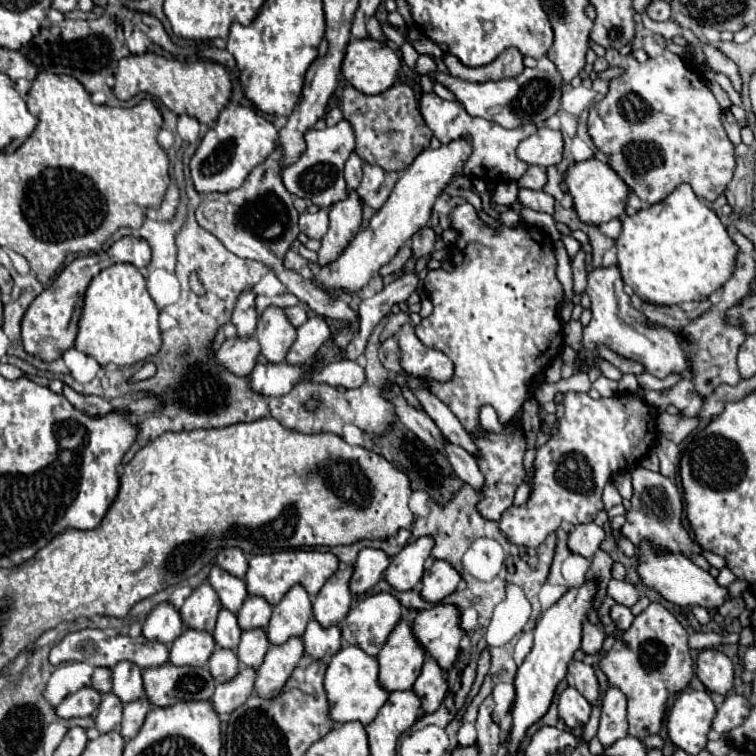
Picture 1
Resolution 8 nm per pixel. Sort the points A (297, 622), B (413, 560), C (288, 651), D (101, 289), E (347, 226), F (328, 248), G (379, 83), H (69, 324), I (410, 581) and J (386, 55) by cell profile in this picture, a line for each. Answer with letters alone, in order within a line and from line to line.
A
B I
C
D
E F
G J
H

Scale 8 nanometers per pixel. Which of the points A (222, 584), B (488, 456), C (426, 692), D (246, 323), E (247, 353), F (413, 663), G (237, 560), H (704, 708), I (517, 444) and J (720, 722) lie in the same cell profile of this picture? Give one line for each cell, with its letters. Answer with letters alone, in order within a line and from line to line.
A
B I
C
D
E
F
G
H
J

